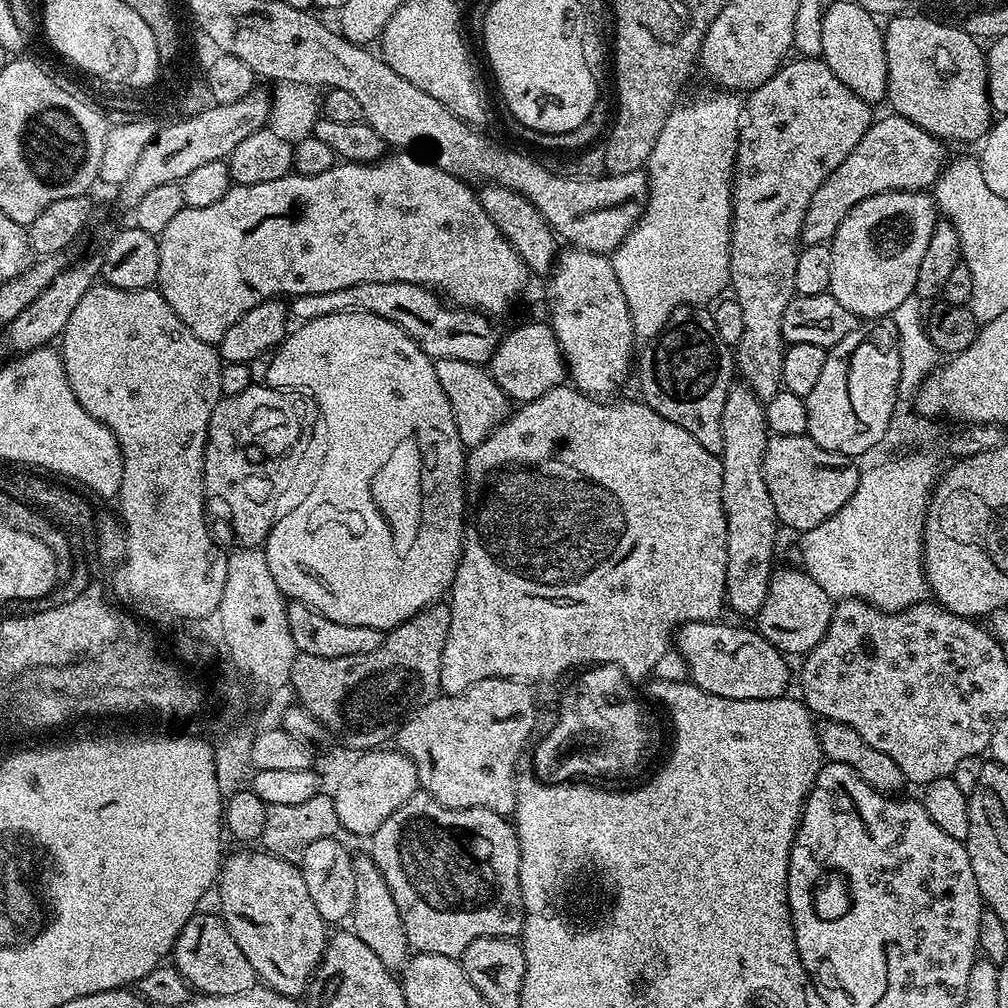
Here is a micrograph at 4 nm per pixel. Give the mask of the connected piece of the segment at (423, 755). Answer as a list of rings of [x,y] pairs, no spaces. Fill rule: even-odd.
[[[499,676],[498,678],[484,680],[481,684],[475,684],[474,687],[466,689],[465,692],[459,692],[453,696],[447,694],[437,695],[435,700],[432,700],[428,704],[423,704],[417,712],[412,713],[401,724],[400,731],[394,737],[394,744],[399,751],[405,752],[414,762],[416,773],[420,779],[420,788],[427,795],[432,796],[439,804],[447,808],[485,808],[486,810],[494,810],[502,817],[511,817],[516,810],[516,782],[518,779],[516,759],[519,758],[520,751],[524,748],[524,743],[528,739],[530,739],[529,741],[533,739],[532,731],[536,728],[536,700],[532,697],[532,692],[528,688],[531,687],[525,681],[507,680]]]

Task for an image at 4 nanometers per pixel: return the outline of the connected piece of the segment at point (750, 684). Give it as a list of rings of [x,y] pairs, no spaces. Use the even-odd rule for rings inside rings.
[[[690,622],[681,624],[674,644],[684,659],[687,675],[691,683],[714,694],[718,698],[734,698],[735,700],[769,700],[775,696],[783,696],[789,691],[788,679],[793,679],[794,672],[788,669],[789,657],[772,645],[759,630],[752,632],[748,628],[735,628],[725,622]]]

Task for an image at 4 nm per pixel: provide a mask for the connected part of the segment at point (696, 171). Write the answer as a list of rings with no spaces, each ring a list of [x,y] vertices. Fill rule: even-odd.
[[[732,90],[712,91],[716,92],[688,100],[685,104],[684,101],[677,103],[666,118],[666,126],[662,126],[662,134],[658,134],[654,150],[648,156],[648,199],[642,205],[642,215],[610,256],[630,312],[632,335],[637,341],[655,340],[675,308],[681,308],[683,304],[707,305],[730,284],[728,250],[732,226],[732,178],[742,100]]]

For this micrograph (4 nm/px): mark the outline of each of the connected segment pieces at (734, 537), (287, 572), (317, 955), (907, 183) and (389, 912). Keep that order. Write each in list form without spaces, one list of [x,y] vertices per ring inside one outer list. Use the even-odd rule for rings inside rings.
[[[733,382],[726,394],[726,407],[722,410],[722,438],[724,451],[719,453],[722,466],[722,506],[726,518],[726,582],[724,597],[729,609],[733,608],[740,616],[756,617],[766,602],[768,584],[772,581],[774,563],[772,555],[776,552],[776,528],[778,521],[774,510],[774,501],[770,499],[770,490],[766,490],[764,477],[764,455],[768,445],[768,423],[764,417],[764,404],[743,382]]]
[[[339,312],[338,314],[330,314],[322,318],[305,320],[299,326],[296,326],[296,329],[294,328],[285,335],[275,351],[272,352],[270,370],[266,370],[264,384],[269,388],[279,388],[281,390],[290,390],[294,386],[310,386],[312,392],[316,392],[316,396],[320,399],[320,404],[324,408],[324,417],[328,420],[328,461],[326,462],[324,472],[320,475],[320,484],[316,484],[316,492],[312,492],[312,496],[308,496],[305,504],[301,508],[296,508],[296,512],[292,512],[292,516],[288,516],[288,520],[284,520],[284,524],[273,524],[269,530],[268,538],[262,545],[266,554],[266,562],[270,562],[270,574],[274,577],[274,582],[278,582],[278,590],[289,601],[305,604],[306,607],[314,609],[318,614],[330,618],[330,622],[342,622],[342,626],[374,626],[375,628],[391,630],[402,622],[406,622],[414,614],[421,612],[423,608],[427,608],[428,605],[437,603],[443,597],[440,595],[443,592],[445,595],[451,589],[452,579],[456,576],[456,571],[460,565],[460,551],[464,549],[464,522],[466,519],[466,449],[460,441],[458,426],[454,422],[454,410],[450,410],[450,402],[446,398],[446,390],[442,390],[442,382],[438,382],[438,374],[436,373],[433,357],[425,354],[394,322],[369,312]]]
[[[240,850],[244,852],[236,852],[232,857],[223,861],[218,877],[218,892],[220,888],[220,908],[218,907],[219,915],[224,917],[224,925],[230,930],[230,938],[234,938],[234,942],[238,942],[238,950],[242,950],[242,954],[246,954],[246,958],[250,961],[250,966],[254,966],[257,977],[267,987],[273,988],[276,992],[282,993],[283,996],[291,996],[300,998],[307,993],[309,983],[316,974],[316,968],[320,965],[320,960],[324,956],[324,947],[330,939],[329,933],[326,931],[326,925],[322,914],[318,914],[317,908],[314,906],[314,901],[310,898],[310,894],[306,891],[306,882],[302,878],[299,867],[291,860],[283,860],[280,856],[274,856],[271,852],[263,850]]]
[[[887,114],[873,119],[872,125],[862,134],[862,142],[854,146],[850,154],[818,186],[810,206],[806,210],[804,225],[800,231],[800,244],[828,244],[842,226],[842,218],[866,198],[883,192],[922,192],[931,189],[940,171],[944,169],[945,141],[931,136],[922,126],[910,122],[904,116]]]
[[[357,855],[353,859],[354,866],[354,906],[350,917],[351,931],[356,933],[387,968],[403,969],[409,955],[410,945],[406,938],[406,930],[402,926],[402,914],[398,914],[398,906],[394,902],[394,894],[390,894],[390,886],[386,886],[386,878],[382,878],[382,870],[372,861],[371,855]]]

